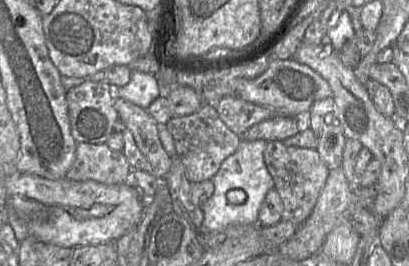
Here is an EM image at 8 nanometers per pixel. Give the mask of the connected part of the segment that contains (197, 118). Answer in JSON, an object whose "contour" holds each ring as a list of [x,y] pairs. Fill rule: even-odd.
{"contour":[[[203,104],[201,108],[184,116],[174,116],[165,125],[171,133],[177,157],[185,167],[191,183],[211,179],[225,158],[235,152],[241,136],[231,131],[219,118],[214,105]]]}

